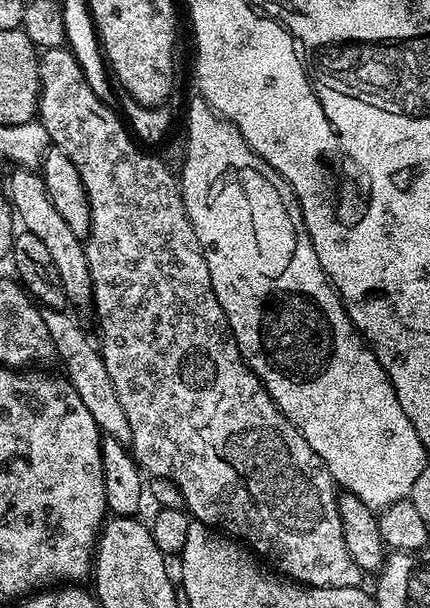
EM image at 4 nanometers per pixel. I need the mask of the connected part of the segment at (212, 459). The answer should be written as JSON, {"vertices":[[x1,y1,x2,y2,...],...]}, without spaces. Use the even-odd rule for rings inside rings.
{"vertices":[[67,46,45,48,39,53,38,63,40,66,38,119,46,128,51,143,58,150,62,150,62,154,66,154,70,162,74,162,78,175,82,177,82,186,86,186,86,194,90,202,90,230,84,240,84,257,88,263,92,283,90,308,96,311,96,328,100,331,98,349,102,362,105,363,106,371,110,374,110,380,114,384,114,391,118,394,126,419,130,422,130,433,133,439,130,451,136,457,137,464,149,477,150,475,161,476,164,480,173,480,180,487,180,496,184,499,183,507,190,513,193,521,206,524,213,530,219,530,243,542,257,557,263,558,277,573,283,574,287,579,309,584,311,588,361,587,360,567,356,565,354,558,350,558,350,550,346,550,346,538,342,538,342,518,338,518,336,501,338,485,332,479,322,458,314,454,310,442,306,442,306,438,302,438,300,431,281,414,279,406,264,389,264,383,244,361,244,355,240,353,240,347,236,345,236,339,233,338,230,326,226,322,226,314,214,294,204,251,200,248,198,238,194,234,194,226,186,214,177,173,171,172,158,157,151,156,148,153,151,151,138,146,116,109,111,104,103,104,98,94,90,90,90,82,86,82,71,48]]}

